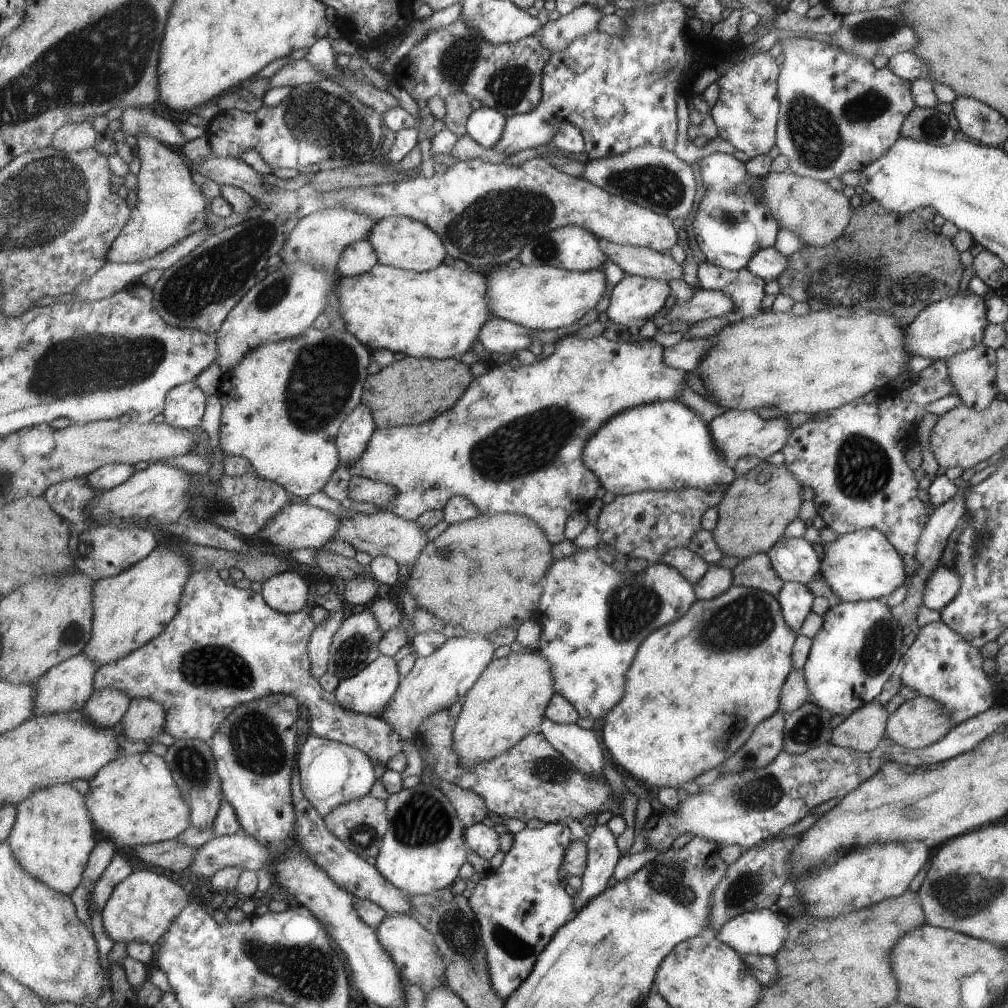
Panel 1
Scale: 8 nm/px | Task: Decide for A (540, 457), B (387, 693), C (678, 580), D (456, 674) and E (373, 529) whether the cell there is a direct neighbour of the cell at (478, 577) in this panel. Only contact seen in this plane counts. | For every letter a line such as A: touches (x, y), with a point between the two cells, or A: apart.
A: touches (524, 515)
B: apart
C: touches (543, 588)
D: touches (477, 632)
E: touches (417, 557)

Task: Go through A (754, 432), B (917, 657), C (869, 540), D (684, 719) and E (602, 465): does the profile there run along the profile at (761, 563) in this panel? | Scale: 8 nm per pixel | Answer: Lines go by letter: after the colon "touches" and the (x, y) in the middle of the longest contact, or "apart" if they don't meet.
A: apart
B: apart
C: apart
D: touches (754, 588)
E: apart

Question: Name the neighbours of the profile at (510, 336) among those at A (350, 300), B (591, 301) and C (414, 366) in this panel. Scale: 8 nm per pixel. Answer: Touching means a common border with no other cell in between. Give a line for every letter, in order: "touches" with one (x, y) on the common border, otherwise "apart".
A: touches (482, 327)
B: touches (512, 321)
C: apart

